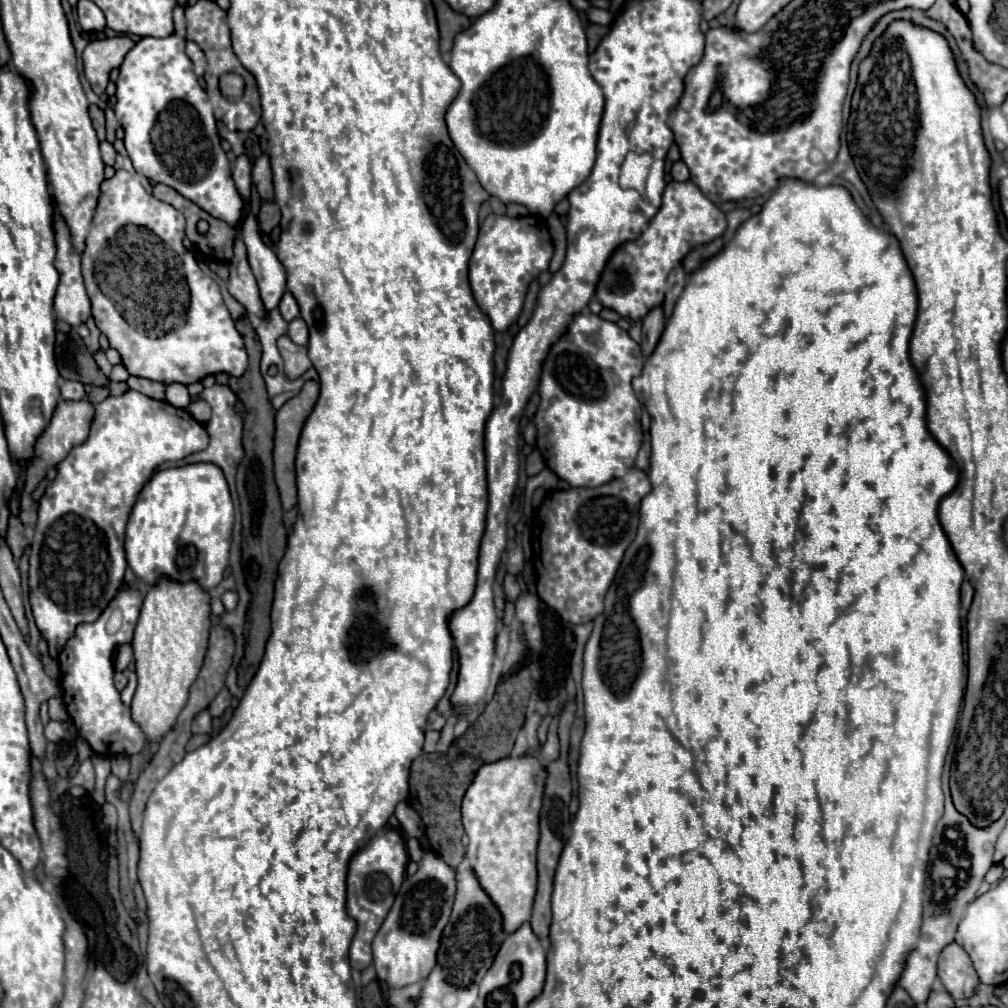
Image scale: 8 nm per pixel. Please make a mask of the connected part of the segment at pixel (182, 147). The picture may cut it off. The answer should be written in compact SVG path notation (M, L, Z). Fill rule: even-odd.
M176 6L173 10L173 21L176 24L174 34L166 38L140 38L134 48L126 54L120 76L116 80L116 106L118 110L118 126L124 130L124 146L134 164L136 174L146 176L148 180L162 182L172 186L178 194L198 204L210 216L220 218L232 226L238 226L242 220L244 202L234 186L230 174L230 162L220 148L220 136L216 130L216 118L212 114L212 106L208 102L206 92L198 84L198 78L192 68L192 60L186 56L186 19L185 10Z

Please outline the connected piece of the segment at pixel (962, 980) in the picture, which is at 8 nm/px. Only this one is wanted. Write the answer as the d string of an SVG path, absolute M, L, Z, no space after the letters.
M956 942L948 944L942 950L938 962L938 976L954 1000L972 998L980 984L972 960L968 958L966 950Z

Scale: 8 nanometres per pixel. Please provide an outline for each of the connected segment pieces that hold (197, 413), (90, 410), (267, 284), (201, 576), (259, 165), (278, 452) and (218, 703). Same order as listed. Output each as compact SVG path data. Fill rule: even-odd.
M192 400L186 410L188 410L196 420L200 420L200 422L208 422L208 418L210 418L210 406L208 406L208 402L204 402L204 400Z
M60 400L58 402L54 416L50 420L50 426L46 428L46 432L42 434L42 438L36 444L36 458L32 460L32 464L28 466L28 472L26 472L28 484L40 484L50 468L56 468L74 446L82 444L88 438L92 418L94 418L94 404L90 400L78 400L78 402Z
M252 214L244 216L240 230L242 240L246 244L250 268L258 280L262 302L266 310L272 310L278 306L282 294L286 292L286 270L282 262L276 258L276 254L264 244L262 234L258 230L258 222Z
M198 462L198 464L168 468L154 474L138 494L138 502L132 508L126 524L126 558L134 574L148 584L154 584L158 576L168 576L176 582L198 580L206 590L212 590L222 580L222 574L228 566L232 526L234 526L234 506L228 482L220 466L210 462Z
M262 154L262 156L258 156L254 160L252 182L256 184L260 198L264 198L264 200L272 200L274 198L274 190L272 190L272 168L270 168L268 154Z
M310 380L304 384L304 388L300 390L298 396L294 396L292 400L288 400L278 412L276 412L276 438L274 438L274 476L276 476L276 484L280 490L280 500L284 510L292 510L296 506L296 472L294 472L294 458L296 458L296 446L298 446L298 438L302 432L302 426L308 418L308 414L312 412L316 400L318 400L318 382Z
M224 688L224 690L220 690L220 694L212 700L212 704L208 706L208 710L210 710L212 716L221 716L229 706L230 692Z

